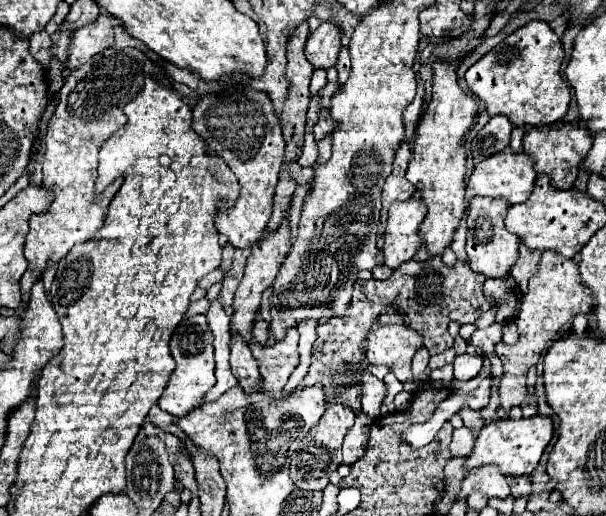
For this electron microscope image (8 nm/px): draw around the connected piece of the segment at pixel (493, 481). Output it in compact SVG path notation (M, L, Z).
M484 465L482 469L476 469L474 473L466 475L456 497L468 499L472 491L480 491L488 497L498 497L498 499L506 499L510 495L508 479L502 477L502 473L498 473L496 465Z

